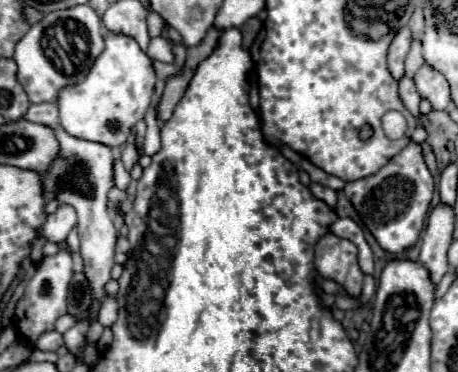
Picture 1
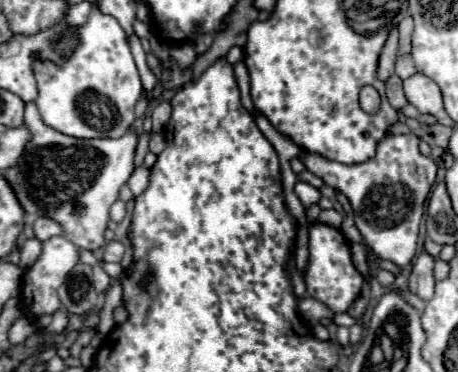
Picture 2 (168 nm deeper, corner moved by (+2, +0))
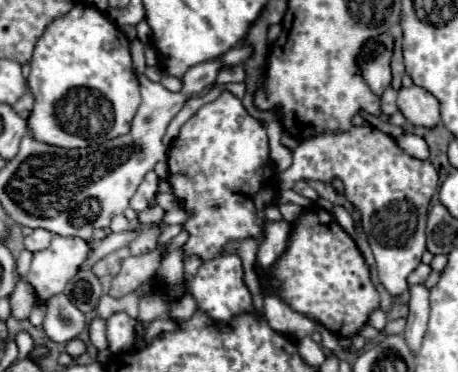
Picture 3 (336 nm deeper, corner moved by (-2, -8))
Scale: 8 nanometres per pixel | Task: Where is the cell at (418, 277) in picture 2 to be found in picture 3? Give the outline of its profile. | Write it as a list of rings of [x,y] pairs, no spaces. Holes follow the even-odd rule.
[[[423,284],[411,286],[409,288],[411,298],[409,298],[409,316],[407,316],[407,328],[405,328],[405,338],[409,340],[409,346],[413,350],[419,350],[421,340],[427,332],[427,320],[429,320],[429,290]]]

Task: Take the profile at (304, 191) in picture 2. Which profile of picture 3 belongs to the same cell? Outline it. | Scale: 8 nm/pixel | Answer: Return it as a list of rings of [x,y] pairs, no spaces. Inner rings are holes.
[[[279,204],[279,210],[287,222],[295,222],[303,212],[303,208],[299,204]]]

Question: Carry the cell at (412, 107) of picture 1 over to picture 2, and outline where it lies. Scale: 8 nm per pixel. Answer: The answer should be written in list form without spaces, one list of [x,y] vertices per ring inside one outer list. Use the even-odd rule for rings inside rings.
[[[391,76],[387,82],[385,82],[385,88],[387,88],[387,100],[393,108],[401,110],[405,104],[407,104],[407,98],[403,94],[403,82],[399,76]]]

